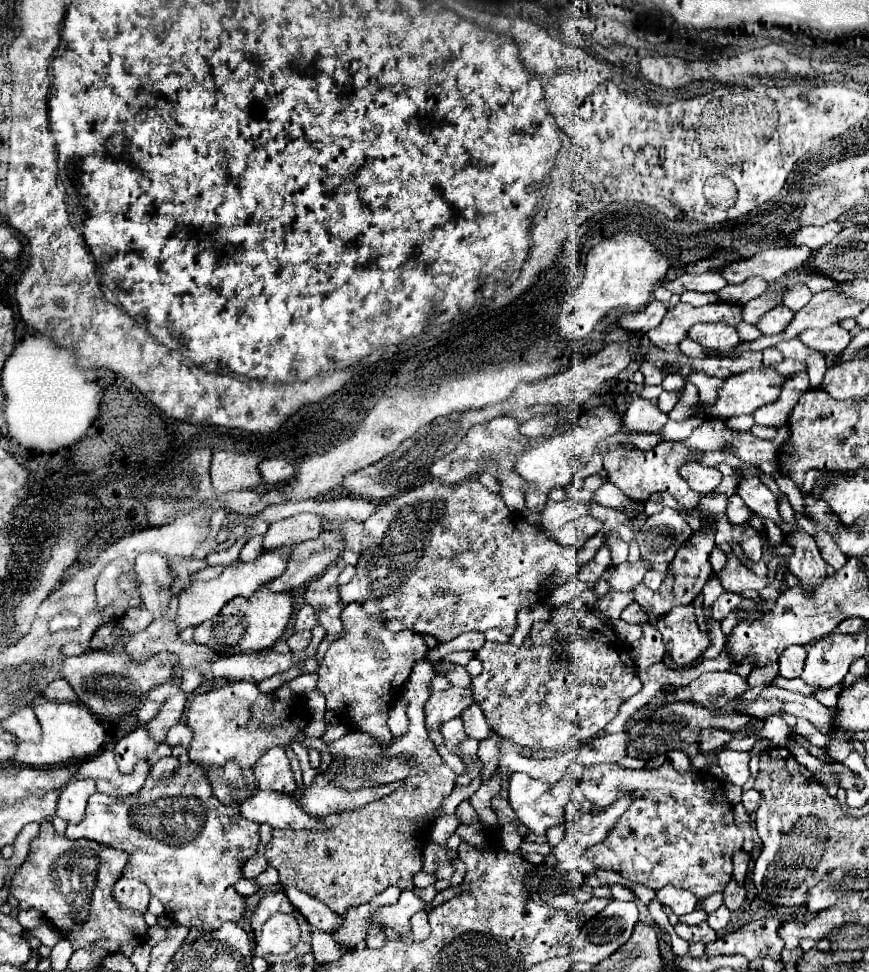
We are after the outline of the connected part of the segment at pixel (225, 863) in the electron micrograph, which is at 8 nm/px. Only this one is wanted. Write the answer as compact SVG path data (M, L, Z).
M186 764L180 766L172 782L156 784L148 778L144 788L130 798L110 798L96 792L89 798L84 822L70 824L66 828L66 836L70 840L90 838L104 846L128 852L128 862L122 876L144 882L150 894L164 904L166 916L172 922L192 928L192 918L198 916L202 922L202 932L214 932L222 922L240 922L244 918L246 898L236 892L234 884L242 880L242 864L256 854L256 846L260 842L258 824L240 816L240 802L222 804L214 796L208 772L208 766Z

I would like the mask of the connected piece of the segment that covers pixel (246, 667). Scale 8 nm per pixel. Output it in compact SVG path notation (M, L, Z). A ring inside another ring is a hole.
M270 652L266 656L230 656L230 658L218 658L212 664L212 674L206 680L212 678L228 678L228 680L254 680L262 682L264 678L270 678L274 674L286 672L292 666L290 654L282 656L276 652Z

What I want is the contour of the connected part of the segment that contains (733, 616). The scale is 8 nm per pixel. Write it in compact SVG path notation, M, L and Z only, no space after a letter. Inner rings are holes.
M740 607L733 610L728 614L728 616L721 622L721 629L726 637L730 635L735 626L737 626L741 621L738 619L738 612L740 611Z

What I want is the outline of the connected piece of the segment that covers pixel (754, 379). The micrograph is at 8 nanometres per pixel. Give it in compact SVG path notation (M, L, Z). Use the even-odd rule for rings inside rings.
M770 368L726 378L724 388L720 388L720 400L716 402L716 408L708 410L708 416L732 418L740 414L754 414L760 406L778 400L786 380L788 376L782 376Z

